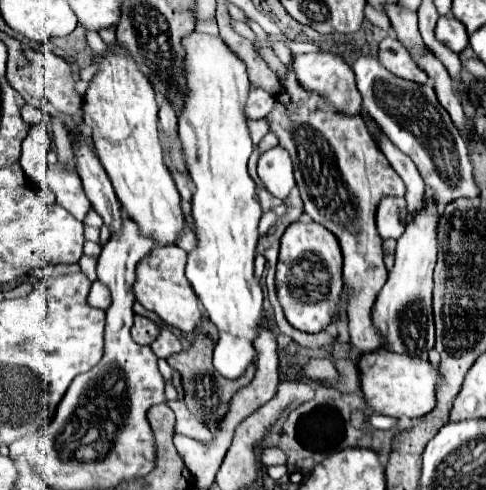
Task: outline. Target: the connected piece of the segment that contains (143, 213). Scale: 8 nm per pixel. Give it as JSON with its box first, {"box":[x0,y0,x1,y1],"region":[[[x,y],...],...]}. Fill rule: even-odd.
{"box":[83,45,183,245],"region":[[[123,45],[115,49],[107,49],[103,53],[93,53],[93,63],[97,65],[97,73],[91,79],[89,89],[83,95],[83,121],[91,129],[91,139],[95,145],[95,153],[105,167],[113,189],[117,193],[119,203],[127,211],[127,215],[139,225],[143,235],[149,235],[155,239],[157,245],[169,245],[177,243],[177,237],[183,229],[183,213],[181,213],[181,197],[179,191],[173,183],[171,171],[165,165],[165,155],[163,155],[163,145],[159,141],[159,127],[157,127],[157,101],[155,101],[155,91],[151,81],[139,71],[137,63],[125,51]]]}

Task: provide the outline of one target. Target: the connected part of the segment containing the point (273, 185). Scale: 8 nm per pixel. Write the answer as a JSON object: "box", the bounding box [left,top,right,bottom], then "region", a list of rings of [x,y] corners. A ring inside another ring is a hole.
{"box":[257,147,295,199],"region":[[[273,147],[259,157],[257,175],[267,187],[267,191],[279,199],[287,199],[289,191],[295,187],[293,163],[283,147]]]}

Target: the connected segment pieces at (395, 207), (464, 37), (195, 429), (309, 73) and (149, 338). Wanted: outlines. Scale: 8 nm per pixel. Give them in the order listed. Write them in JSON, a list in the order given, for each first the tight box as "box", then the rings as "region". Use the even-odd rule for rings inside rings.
[{"box":[377,197,407,239],"region":[[[401,197],[381,199],[381,203],[377,207],[377,229],[383,239],[387,239],[387,237],[397,239],[403,233],[403,229],[405,229],[403,211],[407,211],[405,207],[407,207],[405,199],[401,199]]]},{"box":[435,15,469,53],"region":[[[453,15],[439,17],[435,27],[435,37],[455,53],[461,53],[469,45],[469,35],[465,31],[465,25],[461,25],[461,21],[457,21]]]},{"box":[167,401,213,443],"region":[[[167,401],[167,405],[173,409],[173,413],[177,415],[177,425],[175,425],[175,431],[177,433],[183,433],[183,435],[198,441],[205,441],[209,443],[213,433],[205,427],[205,423],[193,419],[185,407],[183,401]]]},{"box":[291,51,361,115],"region":[[[323,51],[293,55],[291,69],[303,87],[321,95],[337,111],[347,113],[347,115],[359,115],[361,113],[361,95],[357,91],[355,74],[339,55],[331,55],[331,53],[323,53]]]},{"box":[131,315,161,345],"region":[[[135,315],[135,325],[133,325],[133,329],[131,329],[131,335],[133,335],[135,343],[139,343],[139,345],[151,345],[151,343],[157,339],[159,331],[161,331],[161,329],[159,329],[157,323],[153,323],[153,321],[147,319],[147,317]]]}]

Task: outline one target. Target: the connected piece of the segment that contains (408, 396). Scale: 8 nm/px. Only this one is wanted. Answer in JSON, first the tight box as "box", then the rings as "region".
{"box":[359,349,437,417],"region":[[[387,349],[363,353],[359,359],[359,383],[363,391],[363,399],[367,407],[379,415],[387,417],[421,417],[433,411],[435,407],[435,385],[437,385],[437,369],[423,361],[421,357],[399,355]]]}

